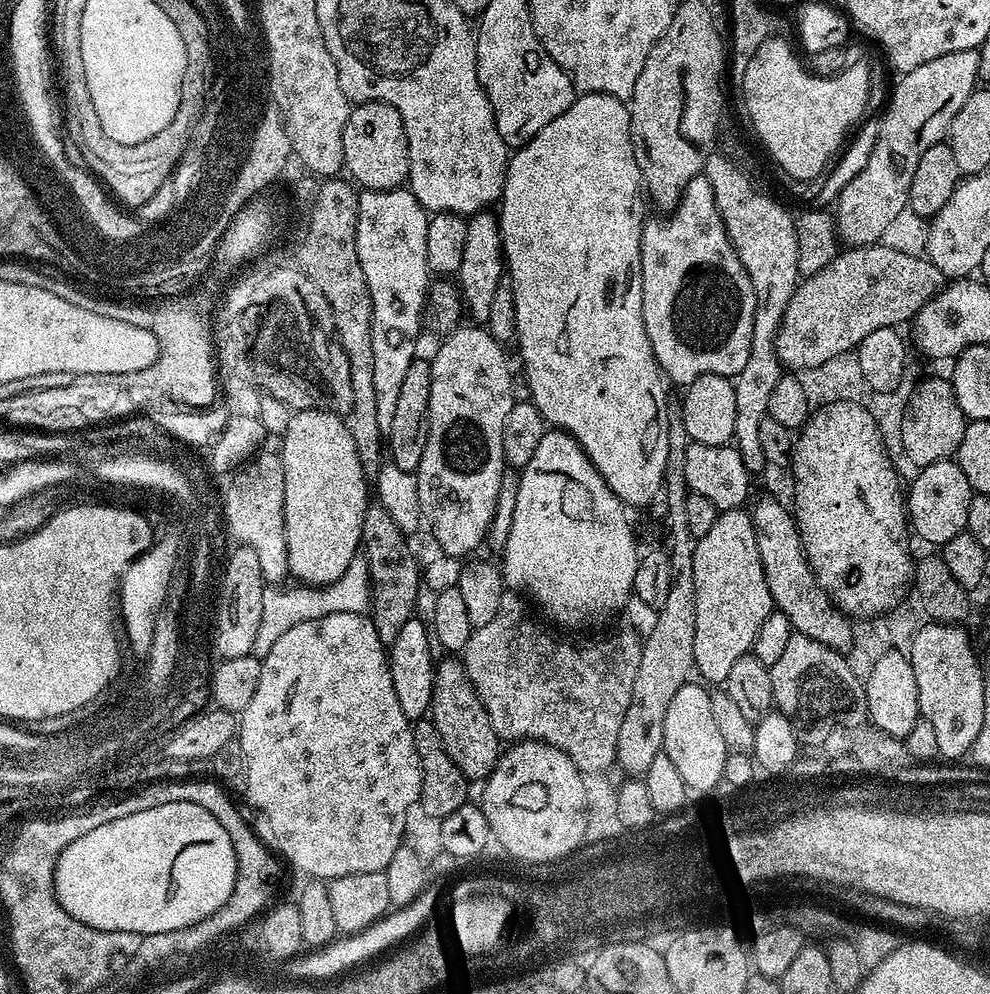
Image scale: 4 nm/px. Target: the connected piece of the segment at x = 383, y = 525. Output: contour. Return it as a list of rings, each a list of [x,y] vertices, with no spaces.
[[[378,502],[369,503],[362,522],[362,558],[368,563],[368,576],[372,580],[370,619],[378,630],[380,641],[386,646],[398,638],[398,630],[413,619],[415,598],[422,583],[422,564],[416,561],[408,549],[406,533],[390,518],[390,514]]]

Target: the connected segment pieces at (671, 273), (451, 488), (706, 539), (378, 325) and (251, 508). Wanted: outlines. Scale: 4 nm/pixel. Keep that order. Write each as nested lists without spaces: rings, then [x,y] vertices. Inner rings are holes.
[[[698,175],[688,183],[680,201],[663,219],[645,219],[640,247],[642,322],[646,326],[656,363],[661,373],[679,386],[694,382],[694,378],[702,374],[734,378],[742,366],[746,366],[746,358],[750,358],[756,299],[746,266],[742,266],[726,234],[722,214],[714,202],[714,186],[710,186],[707,176]]]
[[[456,326],[447,333],[448,341],[436,352],[436,357],[431,357],[432,381],[430,382],[430,410],[428,411],[428,433],[426,434],[426,451],[422,454],[422,462],[416,468],[416,481],[418,482],[418,502],[420,503],[420,515],[432,527],[432,536],[441,553],[445,556],[468,558],[479,544],[485,543],[488,535],[488,527],[494,518],[494,506],[498,502],[498,486],[502,482],[502,470],[504,469],[504,455],[502,454],[502,425],[506,422],[506,414],[510,414],[514,403],[512,397],[512,372],[508,369],[508,360],[504,357],[505,349],[496,339],[490,335],[487,327],[472,326],[476,328],[460,328]]]
[[[731,508],[720,512],[711,530],[696,540],[693,562],[697,611],[694,627],[694,668],[698,674],[700,671],[701,681],[709,685],[716,684],[712,686],[720,686],[727,681],[734,662],[751,653],[752,643],[754,638],[758,638],[758,630],[762,622],[766,622],[766,618],[774,610],[770,598],[770,586],[766,586],[766,574],[762,570],[762,558],[758,554],[758,538],[751,511],[744,508]]]
[[[404,186],[377,192],[364,190],[359,193],[359,198],[356,253],[358,262],[362,262],[362,274],[366,274],[366,286],[372,299],[370,347],[374,350],[374,399],[378,410],[378,426],[386,434],[390,430],[390,422],[394,422],[394,410],[406,370],[410,370],[410,362],[418,358],[416,339],[420,336],[420,323],[426,320],[426,301],[430,291],[430,273],[426,258],[426,226],[429,213],[425,212],[413,192]]]
[[[261,451],[247,464],[240,465],[231,479],[234,481],[236,520],[230,524],[236,524],[235,543],[254,550],[265,581],[272,586],[279,585],[283,581],[280,579],[289,575],[284,529],[284,471],[279,455],[275,451]]]

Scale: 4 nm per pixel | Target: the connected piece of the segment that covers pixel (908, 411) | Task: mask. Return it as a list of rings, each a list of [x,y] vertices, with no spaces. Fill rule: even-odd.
[[[928,376],[916,384],[916,389],[908,396],[908,405],[904,408],[904,421],[900,424],[900,444],[908,455],[908,460],[922,469],[927,464],[955,457],[962,442],[968,420],[958,398],[954,394],[951,379],[940,376]]]

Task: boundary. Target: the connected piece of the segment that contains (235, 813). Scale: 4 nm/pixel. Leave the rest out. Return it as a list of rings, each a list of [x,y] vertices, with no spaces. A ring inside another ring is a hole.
[[[210,778],[210,786],[202,786],[202,790],[194,790],[194,803],[210,810],[222,826],[226,826],[226,834],[230,834],[230,842],[238,854],[238,871],[236,873],[236,885],[232,896],[220,907],[224,916],[220,916],[220,932],[236,926],[244,918],[248,918],[260,904],[273,899],[277,895],[276,883],[280,880],[280,864],[277,853],[271,847],[268,848],[256,837],[256,832],[244,821],[242,813],[236,809],[233,797],[215,779]]]

